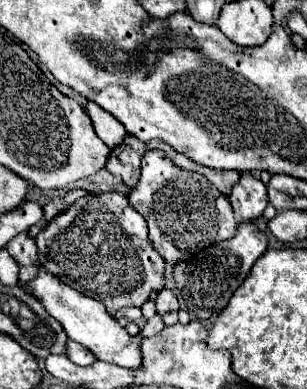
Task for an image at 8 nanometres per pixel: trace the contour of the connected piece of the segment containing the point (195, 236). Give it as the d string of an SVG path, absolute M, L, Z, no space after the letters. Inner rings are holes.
M150 151L141 161L141 173L138 185L130 193L130 203L142 213L150 229L150 241L154 249L164 257L166 263L176 265L200 249L224 241L236 235L238 221L228 199L200 173L178 169L178 179L172 179L170 173L166 177L164 159L168 159L162 151Z

